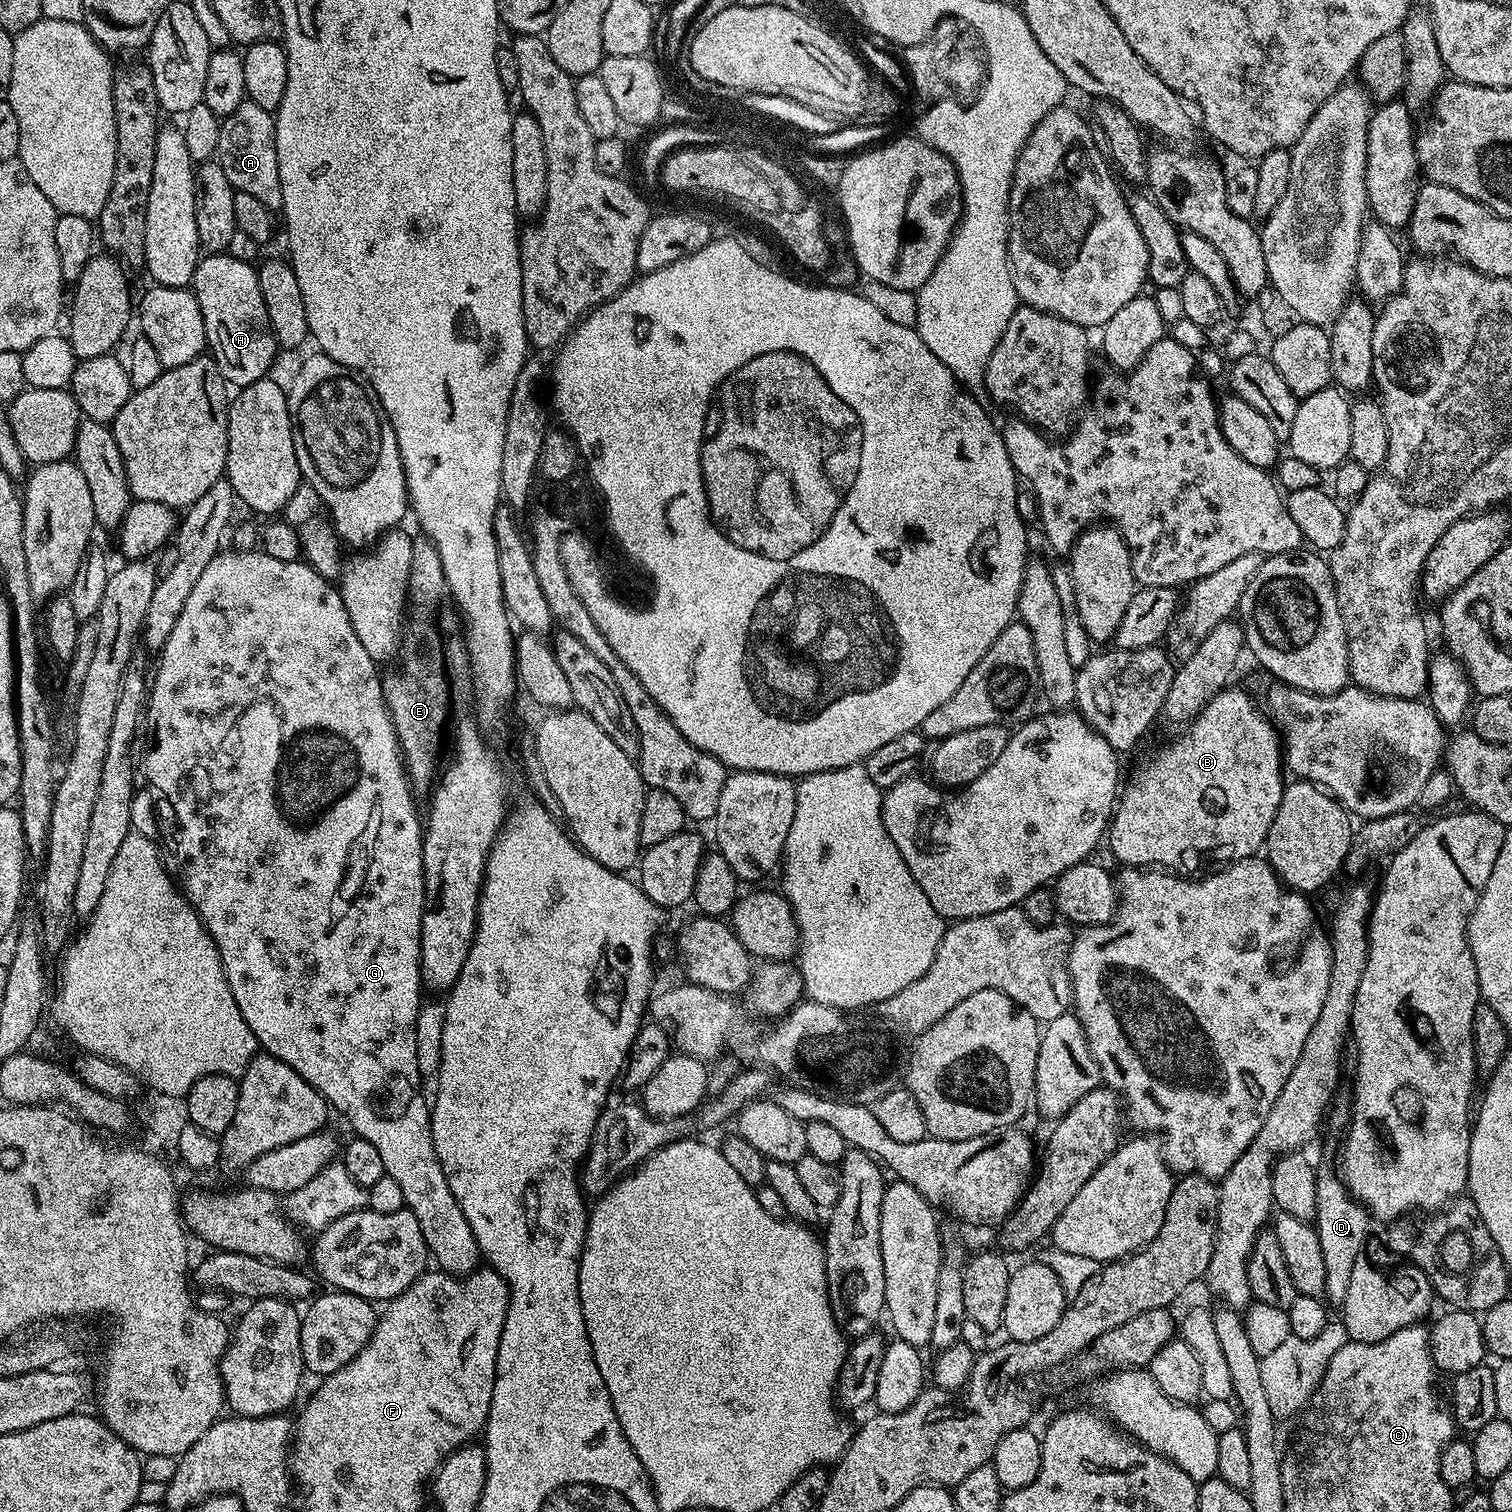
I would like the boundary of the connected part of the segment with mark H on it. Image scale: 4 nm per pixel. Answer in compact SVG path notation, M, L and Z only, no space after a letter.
M205 255L196 265L190 288L196 293L198 306L204 315L207 347L212 359L225 381L241 389L265 379L271 373L268 371L276 360L278 345L266 314L259 271L232 255Z

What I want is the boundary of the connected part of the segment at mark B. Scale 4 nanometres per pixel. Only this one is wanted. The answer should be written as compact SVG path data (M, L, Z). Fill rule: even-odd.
M1227 686L1208 705L1197 714L1196 718L1187 725L1188 732L1180 736L1177 744L1172 744L1169 748L1161 750L1157 756L1149 758L1145 764L1140 764L1132 772L1132 777L1128 780L1128 785L1123 785L1118 796L1118 803L1114 809L1114 815L1108 825L1106 833L1106 844L1112 847L1112 852L1124 866L1159 866L1164 870L1175 870L1177 873L1187 873L1188 855L1191 852L1212 852L1216 847L1225 848L1225 861L1245 860L1248 856L1257 855L1265 847L1268 839L1268 831L1274 822L1274 814L1278 814L1278 806L1282 802L1282 794L1286 787L1286 761L1282 751L1282 737L1273 721L1266 715L1265 709L1260 708L1252 701L1252 696L1248 692L1243 692L1240 688Z

